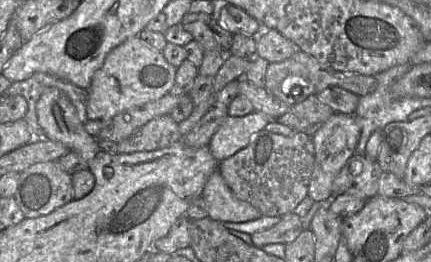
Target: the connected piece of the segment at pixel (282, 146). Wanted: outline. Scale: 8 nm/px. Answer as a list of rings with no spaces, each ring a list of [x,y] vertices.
[[[263,129],[251,137],[250,143],[245,148],[219,162],[218,169],[238,199],[254,206],[261,212],[262,216],[283,216],[293,213],[297,205],[308,196],[314,162],[315,148],[312,137],[307,133],[294,132],[290,136],[284,136]]]

